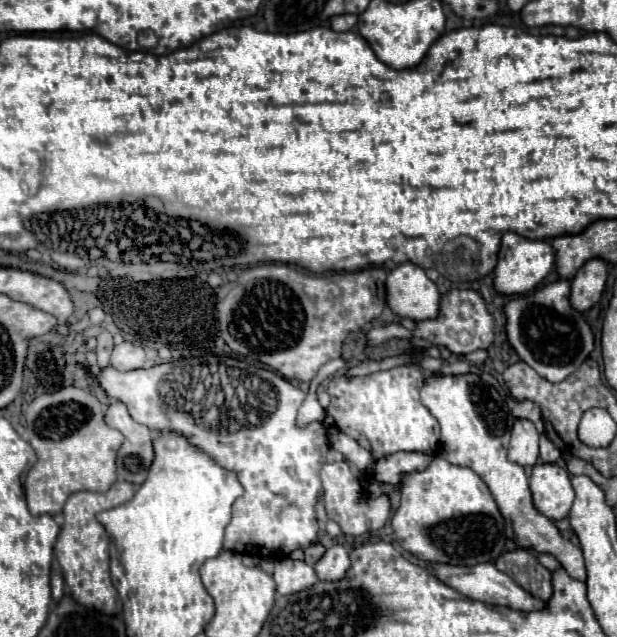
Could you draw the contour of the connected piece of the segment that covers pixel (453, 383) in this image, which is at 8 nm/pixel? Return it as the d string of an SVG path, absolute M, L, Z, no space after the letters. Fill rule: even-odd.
M430 373L426 375L426 381L420 389L420 401L440 423L442 457L454 465L470 467L482 477L482 481L488 485L508 525L508 531L514 533L516 543L536 553L554 555L568 575L572 575L578 581L586 581L582 549L570 543L568 539L564 539L552 519L536 511L532 503L530 487L528 487L528 477L522 465L506 459L506 449L508 449L514 417L506 401L500 397L500 393L492 385L484 383L482 377L476 373L464 373L464 375ZM510 523L512 523L512 529L510 529Z

